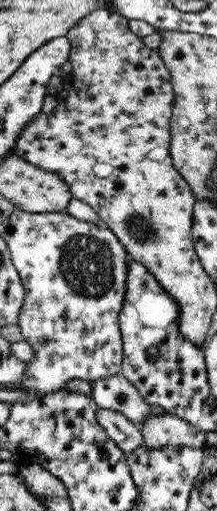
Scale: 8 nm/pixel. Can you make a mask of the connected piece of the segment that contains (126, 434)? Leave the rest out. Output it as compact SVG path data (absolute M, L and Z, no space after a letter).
M98 408L96 411L98 424L102 426L105 433L113 440L125 455L132 454L137 448L144 444L141 428L131 423L121 413Z

